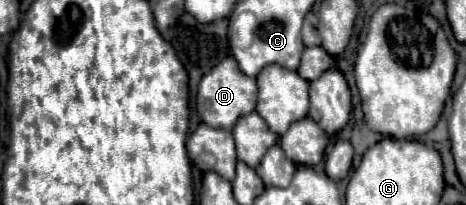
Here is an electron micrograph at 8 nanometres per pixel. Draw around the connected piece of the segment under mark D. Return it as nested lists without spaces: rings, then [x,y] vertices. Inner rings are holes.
[[[233,56],[221,60],[209,74],[203,76],[199,84],[197,112],[207,126],[231,130],[243,114],[251,114],[255,110],[255,104],[257,104],[257,82],[255,78],[247,78],[247,74],[239,70],[239,64],[235,62]]]

